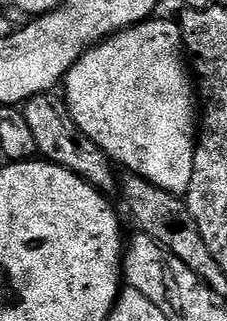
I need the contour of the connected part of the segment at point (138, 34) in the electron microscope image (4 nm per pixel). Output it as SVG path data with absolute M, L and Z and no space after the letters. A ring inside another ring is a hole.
M152 22L152 23L151 23L151 24L150 24L150 25L136 25L136 26L134 26L134 27L132 27L132 28L130 28L130 29L128 29L128 30L126 30L126 31L124 31L124 32L122 32L122 33L120 33L120 34L117 34L117 35L113 35L113 36L111 36L111 38L109 38L109 39L104 39L104 40L103 40L103 42L102 42L102 43L97 43L97 44L95 44L95 46L94 46L94 47L88 47L88 49L87 49L87 51L86 51L86 52L85 52L85 54L83 54L83 55L82 55L82 56L81 56L81 57L80 57L80 59L78 59L78 60L77 60L77 62L76 62L76 63L74 63L74 64L73 64L73 66L72 66L72 67L71 67L71 70L70 70L70 71L68 71L68 72L67 72L67 74L66 74L66 76L65 76L65 78L64 78L64 79L63 79L63 80L62 80L62 83L61 83L61 88L62 88L62 87L63 87L63 91L64 91L64 93L65 93L65 94L67 94L67 111L68 111L68 112L67 112L67 111L66 111L66 114L67 114L67 115L68 115L68 116L69 116L69 119L70 119L70 115L69 115L69 114L71 114L71 119L72 119L72 120L71 120L71 119L70 119L70 122L71 122L71 123L72 123L72 124L73 124L73 127L74 127L74 123L73 123L73 122L75 122L75 127L76 127L76 128L75 128L75 127L74 127L74 130L75 130L75 131L76 131L76 132L78 132L78 134L79 134L79 135L80 135L80 136L82 136L82 135L81 135L81 134L83 134L83 135L84 135L84 137L85 137L85 138L87 138L87 139L88 139L88 141L89 141L89 142L91 142L91 143L92 143L92 145L93 145L93 146L95 146L95 147L100 147L100 149L101 149L101 150L103 150L103 151L104 151L104 153L103 153L103 152L102 152L102 154L103 154L103 155L104 155L104 156L106 156L106 158L107 158L107 159L108 159L108 160L110 160L110 162L111 162L111 163L112 163L112 164L115 164L115 163L120 163L120 165L121 165L121 166L123 166L123 167L124 167L124 169L125 169L125 170L127 170L127 171L132 171L132 173L133 173L133 174L135 174L135 175L140 175L140 177L141 177L141 178L143 178L143 179L144 179L144 180L142 180L142 182L143 182L143 183L144 183L144 184L147 184L147 185L150 185L150 186L151 186L151 187L152 187L152 188L155 188L155 189L157 189L157 190L159 190L159 191L165 191L165 192L168 192L168 193L183 193L183 192L186 192L186 190L187 190L187 186L188 186L188 185L189 185L189 181L190 181L190 180L191 180L191 174L192 174L192 173L193 173L193 161L192 161L192 160L191 160L191 158L192 158L192 157L193 157L193 153L194 153L194 152L195 152L195 139L194 139L194 138L193 138L193 115L192 115L192 119L191 119L191 107L192 107L192 111L193 111L193 91L192 91L192 88L191 88L191 87L190 87L190 86L189 86L189 75L188 75L188 72L187 72L187 71L186 71L186 70L185 70L185 63L184 63L184 60L183 60L183 63L182 63L182 61L181 61L181 60L179 60L179 51L180 51L180 48L179 48L179 47L178 47L178 46L177 46L177 43L176 43L176 47L177 47L177 48L175 48L175 43L174 43L174 41L173 41L173 40L171 40L171 35L170 35L170 33L169 33L169 32L167 32L167 27L166 27L166 25L165 25L165 24L163 24L163 23L155 23L155 24L154 24L154 23L155 23L155 22Z

